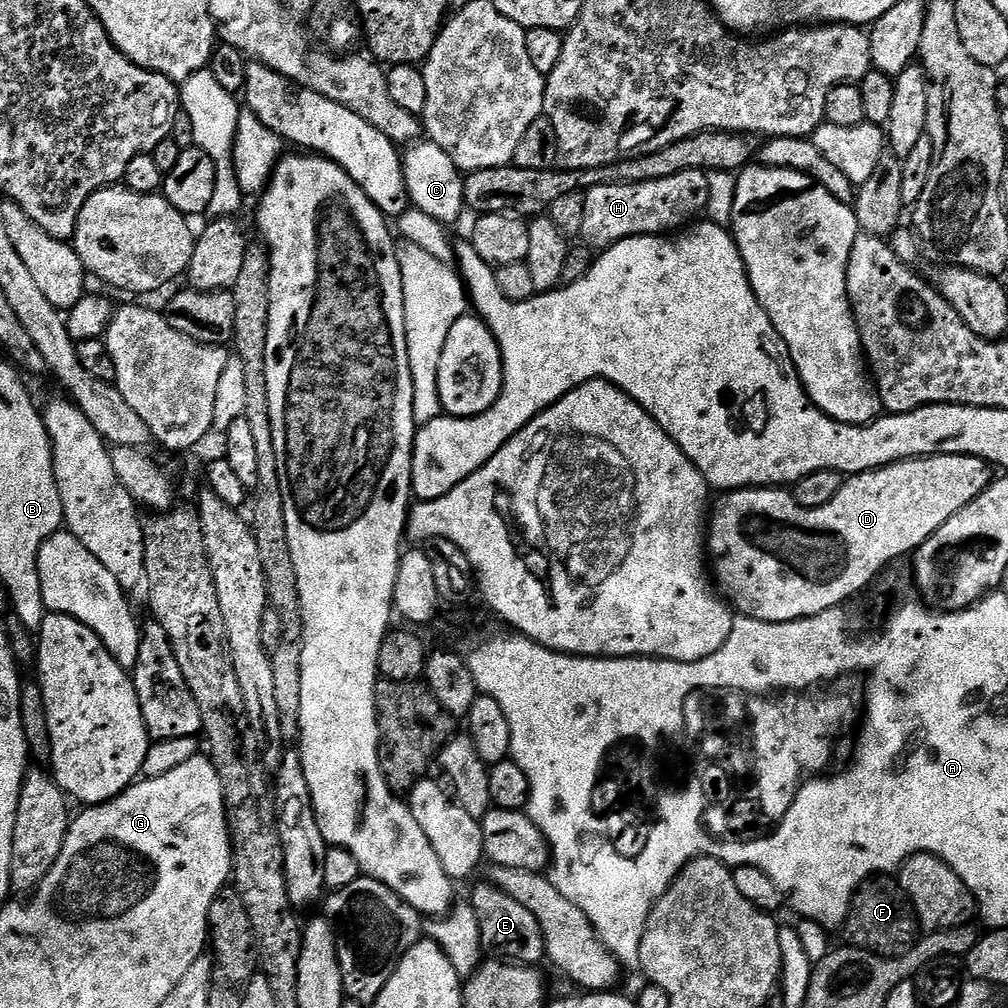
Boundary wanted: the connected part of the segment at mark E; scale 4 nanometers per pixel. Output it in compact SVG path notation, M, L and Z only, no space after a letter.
M485 882L472 892L472 912L476 915L475 931L480 933L480 942L489 953L500 958L507 958L520 966L536 966L539 960L545 959L548 947L542 934L542 926L538 926L538 918L521 906L506 890L497 884Z

